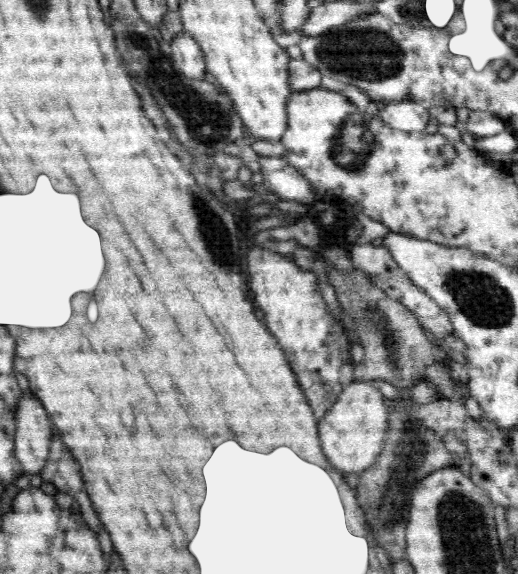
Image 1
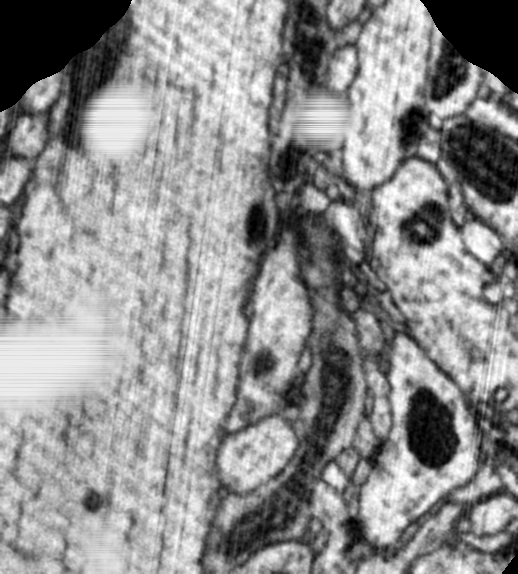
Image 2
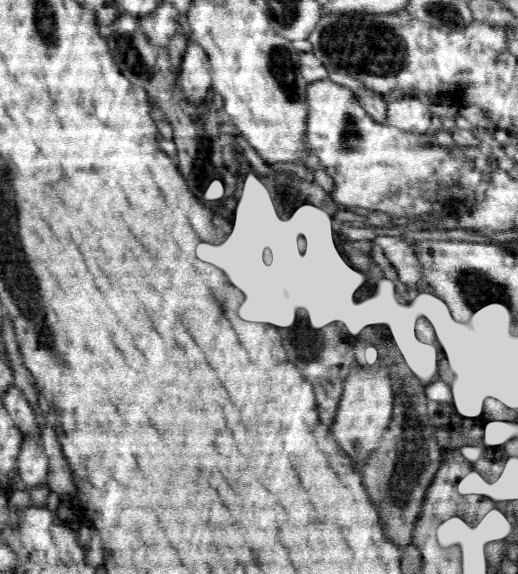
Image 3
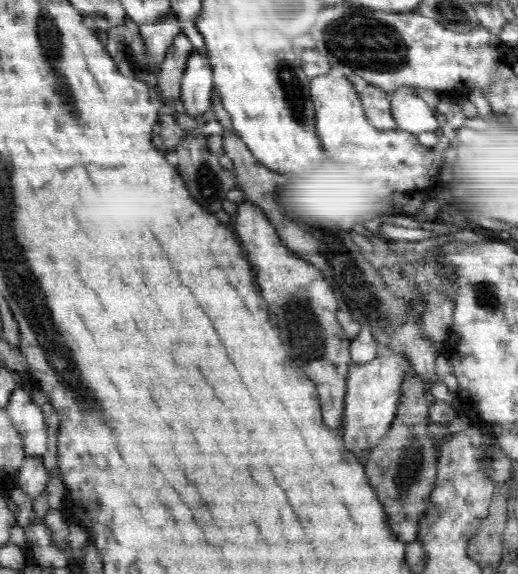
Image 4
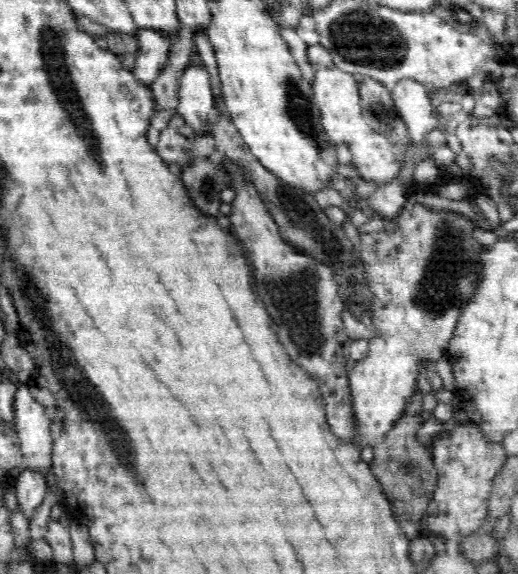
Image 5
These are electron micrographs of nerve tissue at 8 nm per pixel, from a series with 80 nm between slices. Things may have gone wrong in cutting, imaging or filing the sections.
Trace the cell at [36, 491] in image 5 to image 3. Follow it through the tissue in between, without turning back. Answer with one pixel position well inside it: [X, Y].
[33, 465]

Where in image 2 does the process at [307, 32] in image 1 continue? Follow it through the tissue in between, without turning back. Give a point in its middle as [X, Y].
[500, 115]

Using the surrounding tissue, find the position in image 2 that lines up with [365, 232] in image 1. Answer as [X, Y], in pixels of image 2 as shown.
[377, 308]

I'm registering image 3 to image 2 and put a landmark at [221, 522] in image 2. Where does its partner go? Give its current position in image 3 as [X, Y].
[372, 497]

